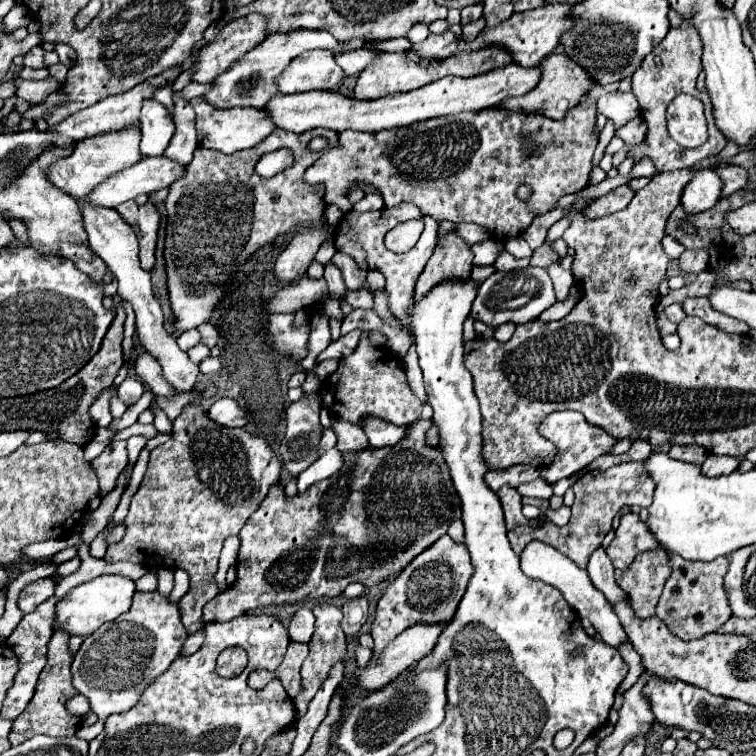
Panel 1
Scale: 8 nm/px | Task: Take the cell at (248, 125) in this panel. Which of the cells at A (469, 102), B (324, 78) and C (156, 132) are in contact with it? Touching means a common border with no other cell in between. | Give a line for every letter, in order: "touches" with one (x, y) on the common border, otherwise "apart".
A: touches (271, 117)
B: apart
C: apart

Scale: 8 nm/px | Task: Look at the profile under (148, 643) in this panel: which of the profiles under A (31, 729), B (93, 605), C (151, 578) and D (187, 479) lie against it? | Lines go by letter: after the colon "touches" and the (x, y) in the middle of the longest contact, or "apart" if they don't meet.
A: touches (70, 675)
B: touches (113, 619)
C: touches (146, 591)
D: touches (181, 619)

